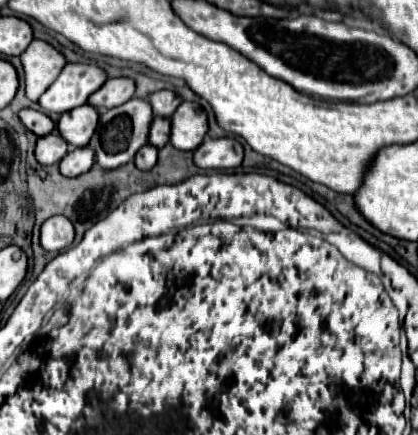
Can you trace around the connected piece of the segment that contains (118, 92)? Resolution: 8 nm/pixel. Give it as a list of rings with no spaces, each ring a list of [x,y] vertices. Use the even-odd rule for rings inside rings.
[[[115,77],[115,79],[107,79],[105,85],[99,91],[95,91],[87,103],[97,109],[101,107],[111,109],[129,101],[133,95],[135,95],[135,81],[129,77]]]

